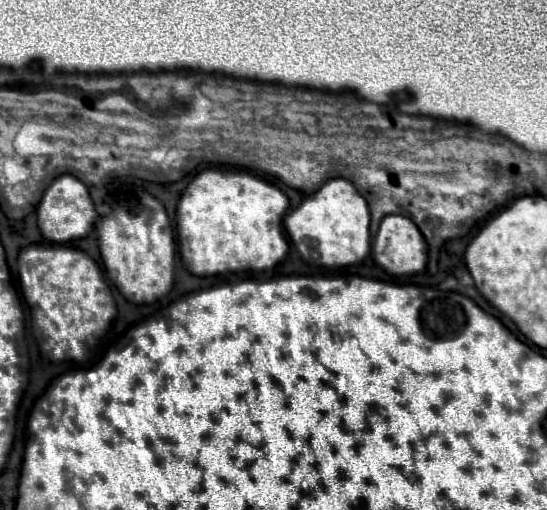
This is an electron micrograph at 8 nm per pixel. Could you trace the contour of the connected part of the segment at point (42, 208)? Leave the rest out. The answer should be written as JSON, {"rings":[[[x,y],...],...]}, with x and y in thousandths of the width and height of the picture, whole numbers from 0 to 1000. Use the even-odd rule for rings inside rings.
{"rings":[[[132,341],[106,345],[84,369],[84,376],[73,392],[73,404],[69,404],[69,447],[84,471],[102,475],[102,478],[121,478],[128,471],[143,471],[143,467],[161,463],[165,451],[172,447],[176,427],[179,427],[179,420],[172,412],[161,369]]]}

